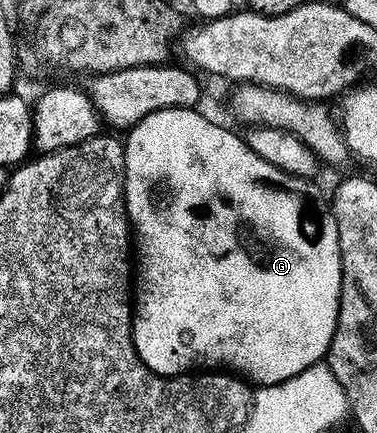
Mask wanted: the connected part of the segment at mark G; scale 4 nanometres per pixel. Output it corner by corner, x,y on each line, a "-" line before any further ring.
162,108
158,112
148,113
139,124
135,124
129,129
128,135
125,137
124,147
126,149
126,215
132,229
132,248
136,253
136,267
132,272
132,327
134,329
134,345
136,346
136,354
144,362
144,366
148,366
148,370
152,370
157,376
181,376
190,374
195,369
202,370
229,370
231,373
237,374
239,377
245,378
251,385
265,386
268,384
279,384
288,378
292,378
296,374
300,374
308,366
319,363
325,357
326,351
330,348
332,342
332,334
336,330
336,322
338,321
338,299
340,298
340,290
342,289
342,267
340,266
340,246
338,245
338,231
336,230
336,222
333,215
317,212
314,204
301,192
303,181
293,176
287,176
281,172
276,166
272,166
268,162
264,162
264,158
260,158
260,154
256,154
246,145
245,139
241,135
238,136
234,132
229,132
226,128
221,128
218,124
213,124
206,116
201,116
198,110
194,108

